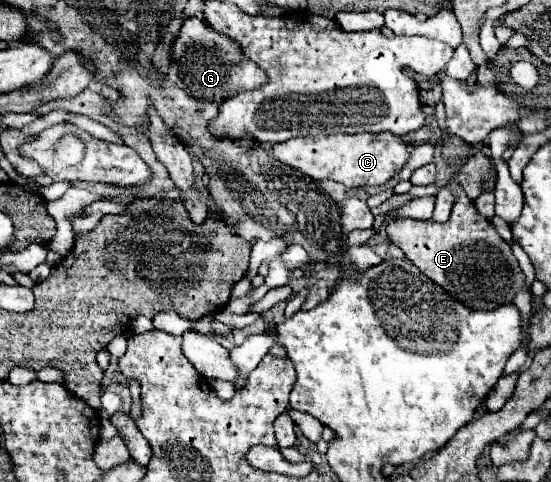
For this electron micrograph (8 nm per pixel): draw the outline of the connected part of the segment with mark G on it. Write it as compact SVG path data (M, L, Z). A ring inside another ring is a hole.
M187 17L183 21L179 35L171 45L169 61L177 65L179 79L185 83L185 91L189 91L189 95L215 103L221 103L241 91L253 91L269 81L265 71L245 57L235 41L231 41L227 35L221 35L219 31L213 31L205 19L197 17Z

